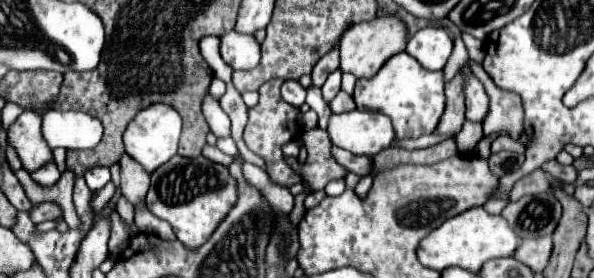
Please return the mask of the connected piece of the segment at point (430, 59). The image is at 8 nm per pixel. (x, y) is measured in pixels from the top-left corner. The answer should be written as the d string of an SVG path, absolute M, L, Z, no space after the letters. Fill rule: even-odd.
M443 27L419 29L407 43L407 53L425 69L443 69L453 51L453 41Z

